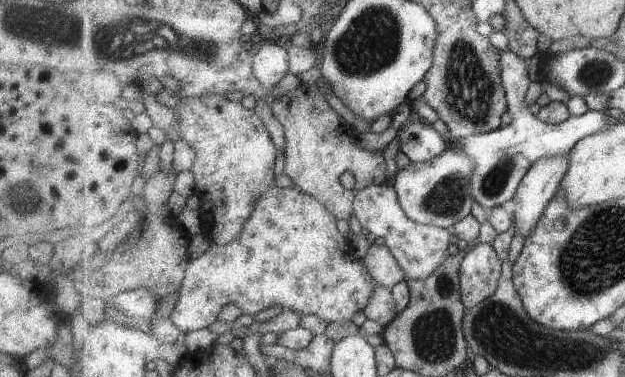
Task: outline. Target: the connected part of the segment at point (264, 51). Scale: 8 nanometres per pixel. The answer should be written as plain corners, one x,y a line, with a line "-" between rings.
274,42
263,44
254,55
253,71
265,87
277,85
291,71
288,50

